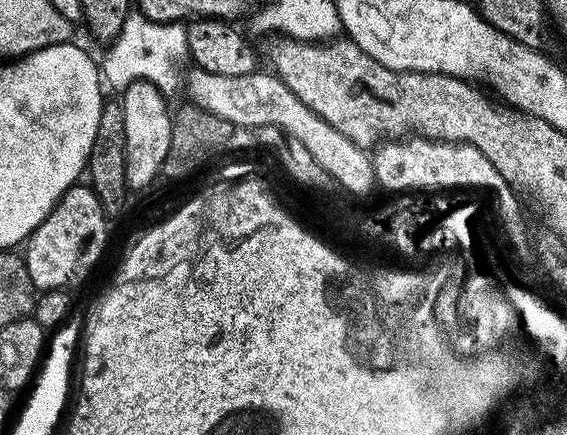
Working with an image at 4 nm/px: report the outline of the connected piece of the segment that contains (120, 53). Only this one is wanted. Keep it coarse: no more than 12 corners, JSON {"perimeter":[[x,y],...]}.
{"perimeter":[[126,22],[101,75],[123,90],[150,81],[165,96],[189,59],[182,24]]}

